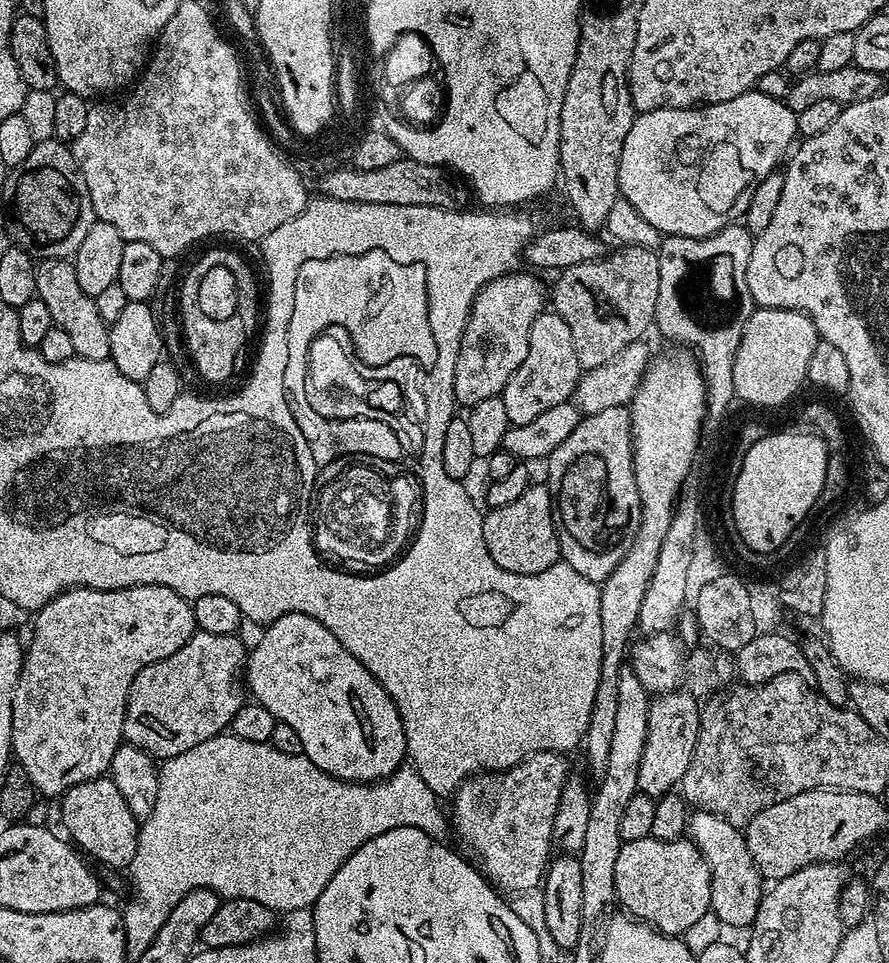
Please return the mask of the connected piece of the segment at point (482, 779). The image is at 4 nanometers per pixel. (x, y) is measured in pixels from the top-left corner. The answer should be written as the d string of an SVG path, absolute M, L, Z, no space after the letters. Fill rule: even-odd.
M533 752L513 768L469 776L460 783L451 797L451 827L460 835L461 842L477 856L475 859L481 873L505 893L531 892L541 887L544 873L550 863L548 848L553 847L552 827L554 814L558 810L558 798L562 798L562 786L570 775L570 769L564 760L567 759L558 752Z

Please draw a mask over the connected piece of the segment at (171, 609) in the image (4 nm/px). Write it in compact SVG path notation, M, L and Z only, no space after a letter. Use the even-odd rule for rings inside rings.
M143 584L130 586L118 590L94 590L93 588L67 588L59 592L53 600L46 602L34 616L32 624L32 641L27 641L24 654L24 665L12 695L12 754L15 763L26 770L30 782L41 797L53 796L59 798L69 792L74 786L82 782L90 782L94 778L105 775L124 740L124 719L126 718L126 702L130 698L130 686L138 674L146 666L158 662L162 658L170 658L174 650L182 650L191 636L195 636L198 629L196 619L192 613L192 604L184 600L174 590L157 584Z

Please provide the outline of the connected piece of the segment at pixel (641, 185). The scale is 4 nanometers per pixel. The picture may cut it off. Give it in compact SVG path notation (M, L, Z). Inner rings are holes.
M755 90L743 92L738 98L730 98L726 102L718 102L717 104L705 104L695 108L659 108L658 110L642 112L632 121L630 134L626 134L626 142L622 142L622 158L618 162L620 195L623 200L630 202L630 206L634 206L634 210L638 210L638 214L642 214L642 218L646 218L646 222L650 222L650 226L654 226L654 230L658 230L664 236L706 238L733 223L734 216L731 216L731 212L735 208L736 211L743 209L744 205L748 203L749 196L762 182L762 178L766 178L771 172L777 171L781 167L782 161L789 155L797 136L796 113L791 112L787 103L783 100L770 98Z

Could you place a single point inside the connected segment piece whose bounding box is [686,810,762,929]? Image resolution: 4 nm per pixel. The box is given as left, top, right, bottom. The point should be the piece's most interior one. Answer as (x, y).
(735, 892)

